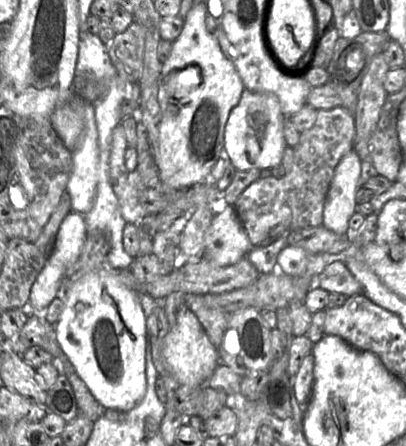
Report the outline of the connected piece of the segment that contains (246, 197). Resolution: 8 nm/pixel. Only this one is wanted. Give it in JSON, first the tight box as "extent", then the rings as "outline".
{"extent":[233,106,355,248],"outline":[[[341,106],[318,110],[314,125],[300,134],[299,142],[293,148],[294,158],[290,172],[282,178],[263,174],[261,178],[249,185],[233,204],[241,226],[251,243],[251,248],[269,245],[278,236],[291,231],[322,225],[323,208],[335,169],[345,154],[353,149],[354,137],[355,118],[347,109]]]}

